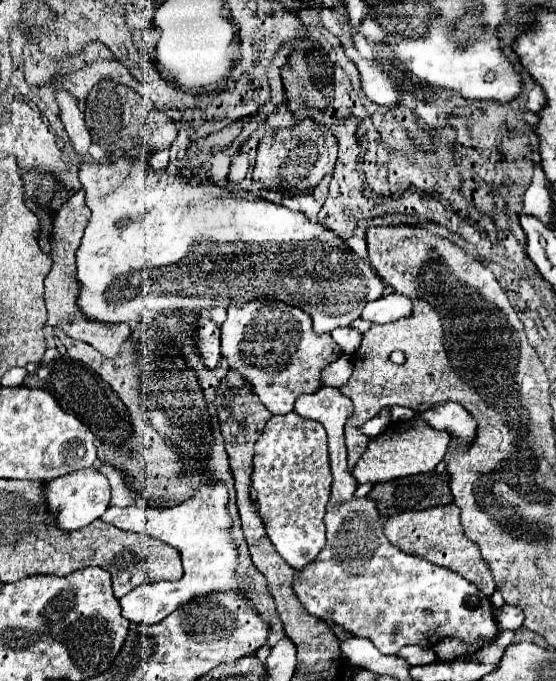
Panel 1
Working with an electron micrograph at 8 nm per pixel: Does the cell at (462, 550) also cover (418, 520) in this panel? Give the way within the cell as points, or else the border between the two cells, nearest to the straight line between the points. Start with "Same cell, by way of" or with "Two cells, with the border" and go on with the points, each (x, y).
Same cell, by way of (439, 539)

